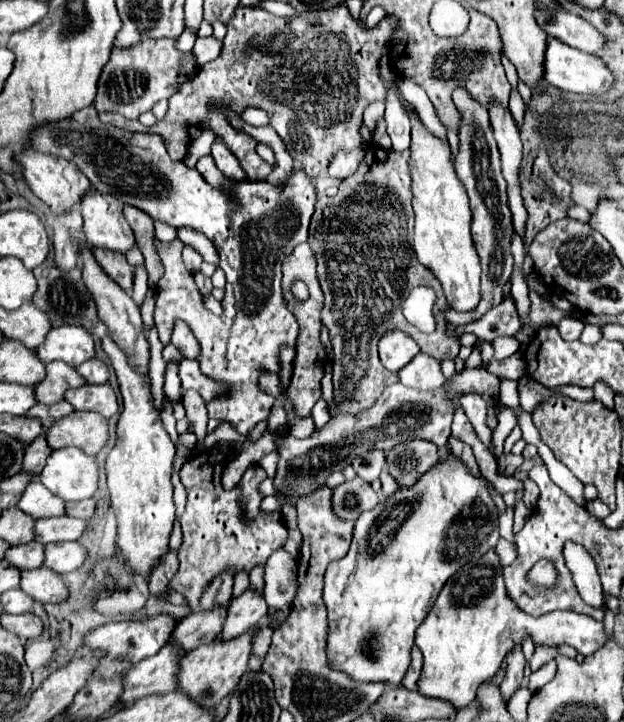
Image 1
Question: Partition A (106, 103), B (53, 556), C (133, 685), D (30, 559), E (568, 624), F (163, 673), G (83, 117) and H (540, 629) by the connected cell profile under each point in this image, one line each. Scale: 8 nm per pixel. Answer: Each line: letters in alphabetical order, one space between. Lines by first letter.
A
B
C F
D
E H
G

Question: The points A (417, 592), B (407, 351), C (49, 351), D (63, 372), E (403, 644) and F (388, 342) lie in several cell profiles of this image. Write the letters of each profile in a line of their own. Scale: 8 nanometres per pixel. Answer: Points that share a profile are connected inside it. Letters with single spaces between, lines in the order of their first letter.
A E
B F
C
D

